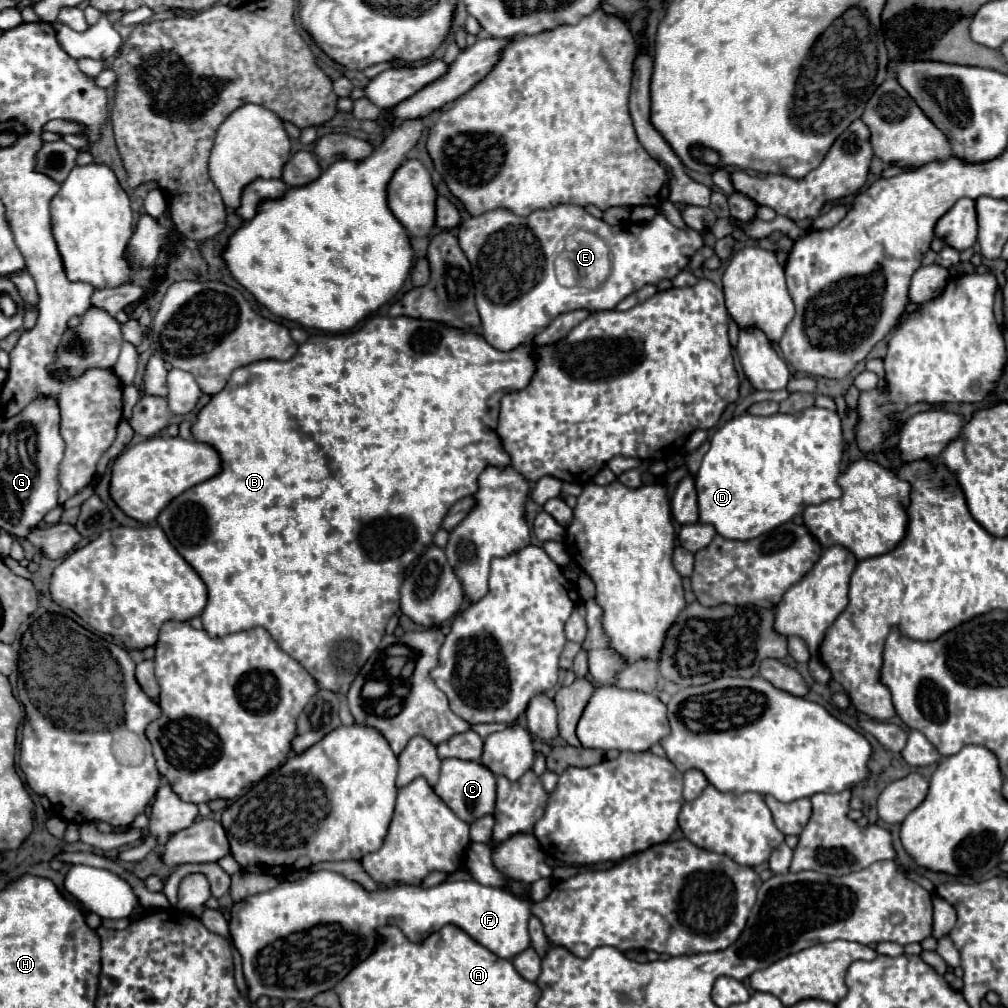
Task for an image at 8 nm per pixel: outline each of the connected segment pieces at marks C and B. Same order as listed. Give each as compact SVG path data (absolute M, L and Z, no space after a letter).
M444 759L440 781L434 787L436 795L444 799L444 803L466 823L474 823L476 819L494 813L496 803L496 777L494 773L478 761L462 761L462 759Z
M584 309L558 315L544 331L512 351L494 349L480 333L474 333L472 329L456 329L438 321L412 317L372 317L366 321L366 325L350 333L312 335L288 361L266 359L236 369L226 387L214 395L206 407L202 407L198 421L192 427L194 439L216 447L222 459L222 471L216 477L178 495L156 519L170 543L196 569L208 587L208 605L200 615L204 631L210 637L224 637L230 633L264 627L278 647L314 677L320 689L348 693L360 667L380 645L388 619L400 609L400 583L404 579L404 569L432 543L432 537L440 529L448 509L462 497L478 491L478 475L488 465L500 469L510 465L510 455L502 447L496 433L502 395L520 391L530 383L536 371L536 347L554 345L588 315L590 313Z

